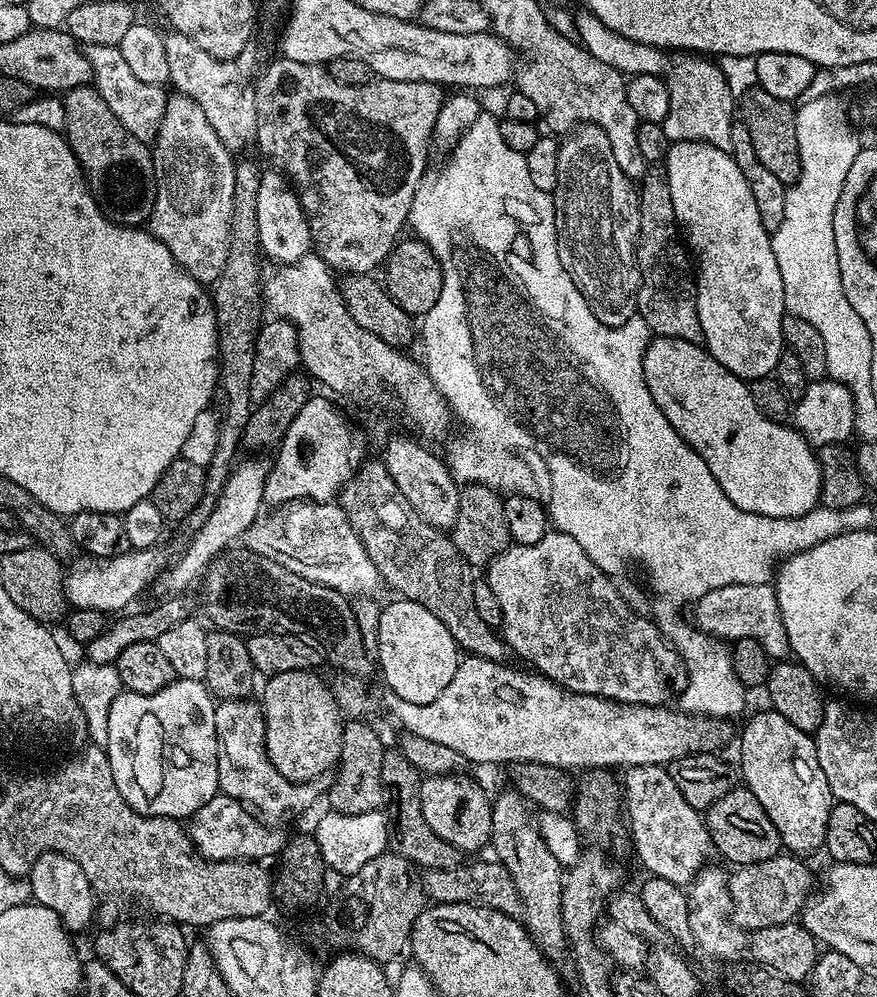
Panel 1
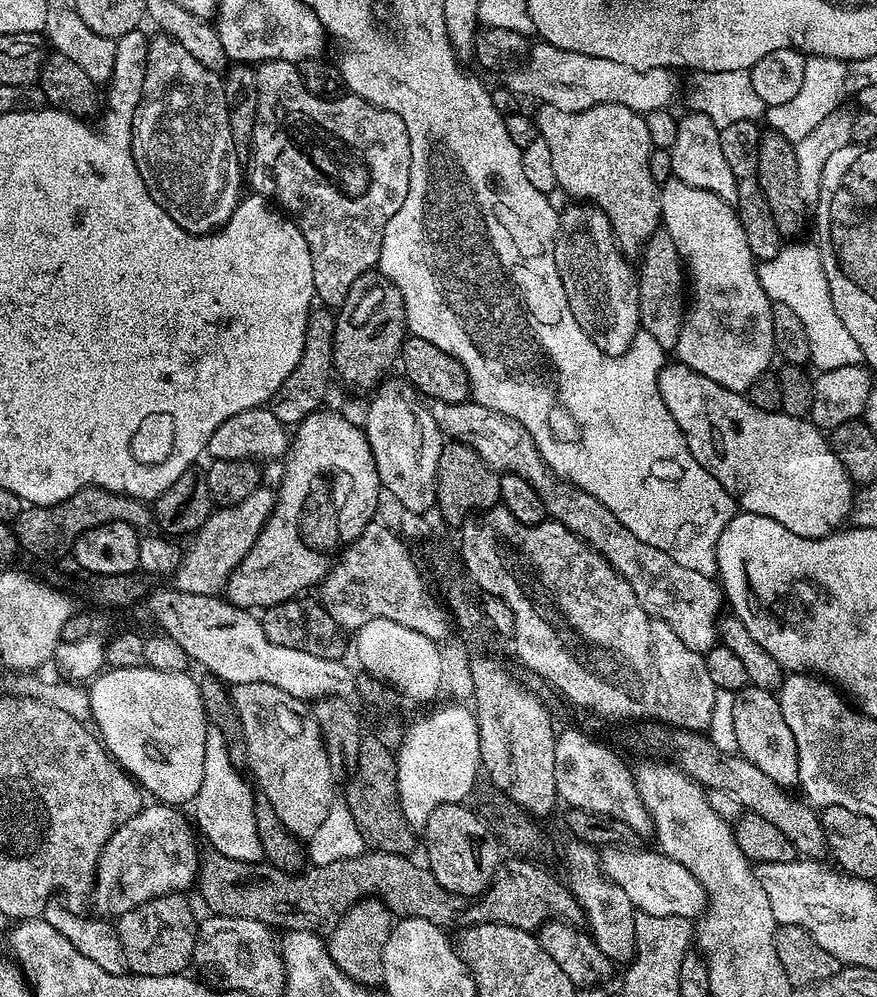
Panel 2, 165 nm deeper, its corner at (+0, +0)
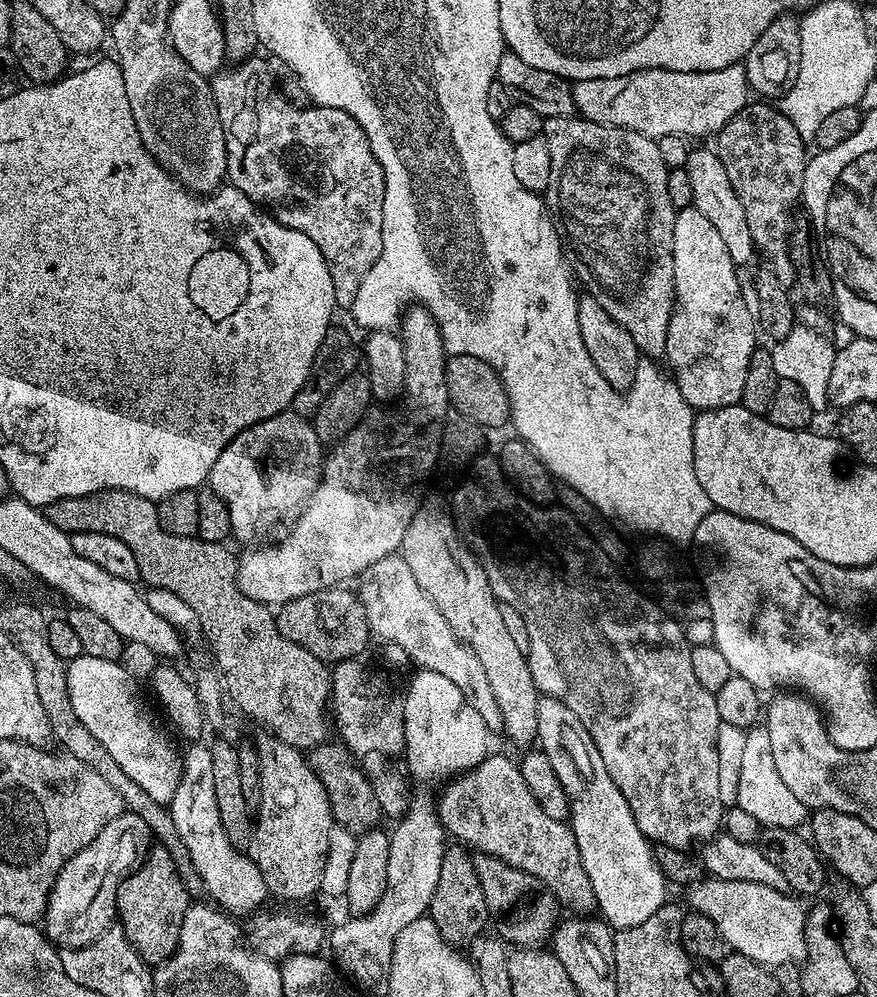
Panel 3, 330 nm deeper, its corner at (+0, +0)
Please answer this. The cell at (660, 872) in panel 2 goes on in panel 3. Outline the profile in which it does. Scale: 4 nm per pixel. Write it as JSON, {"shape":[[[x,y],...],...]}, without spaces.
{"shape":[[[705,878],[700,883],[691,885],[687,892],[687,907],[691,911],[710,918],[710,922],[714,922],[714,926],[718,926],[718,934],[722,934],[725,945],[731,951],[741,952],[746,958],[772,970],[777,970],[776,968],[782,967],[783,964],[799,965],[807,954],[806,938],[804,937],[806,908],[805,905],[800,905],[803,903],[795,895],[758,882],[734,882],[715,878]]]}

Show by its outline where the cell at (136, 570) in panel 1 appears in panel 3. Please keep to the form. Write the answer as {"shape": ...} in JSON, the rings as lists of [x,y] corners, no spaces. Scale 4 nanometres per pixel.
{"shape":[[[422,306],[409,307],[398,325],[398,335],[404,344],[405,362],[400,409],[397,412],[369,411],[344,440],[331,445],[324,458],[320,485],[295,521],[296,533],[281,544],[256,548],[239,557],[236,581],[242,594],[260,604],[279,606],[294,598],[302,598],[302,594],[314,594],[323,588],[355,581],[374,562],[378,562],[378,558],[393,555],[399,549],[406,526],[410,526],[414,514],[420,509],[424,479],[440,460],[440,431],[444,428],[444,417],[450,411],[450,401],[446,386],[446,353],[436,319]]]}

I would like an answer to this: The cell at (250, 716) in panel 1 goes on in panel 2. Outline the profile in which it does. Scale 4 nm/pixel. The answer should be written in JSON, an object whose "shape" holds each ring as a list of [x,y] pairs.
{"shape":[[[209,727],[206,734],[206,758],[202,762],[202,786],[198,786],[198,794],[191,801],[190,809],[196,815],[194,824],[199,835],[204,835],[212,843],[209,844],[211,851],[238,862],[258,864],[261,863],[262,853],[254,822],[254,788],[247,779],[244,781],[240,777],[240,772],[241,769],[230,760],[222,730]]]}

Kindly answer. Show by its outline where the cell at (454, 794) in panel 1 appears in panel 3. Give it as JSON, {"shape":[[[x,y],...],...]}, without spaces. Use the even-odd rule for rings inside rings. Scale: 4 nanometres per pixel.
{"shape":[[[464,846],[445,847],[442,871],[438,873],[438,886],[434,886],[434,898],[428,907],[433,922],[438,926],[447,944],[461,946],[475,941],[481,935],[484,923],[490,920],[486,898],[475,873],[472,856]],[[456,847],[456,848],[452,848]],[[477,935],[477,936],[476,936]],[[476,936],[476,937],[475,937]]]}

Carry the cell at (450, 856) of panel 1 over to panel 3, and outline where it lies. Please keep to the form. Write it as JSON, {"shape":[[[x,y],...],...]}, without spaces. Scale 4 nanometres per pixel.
{"shape":[[[325,742],[307,753],[308,765],[318,774],[318,782],[326,790],[332,807],[332,819],[346,831],[359,834],[369,832],[381,823],[382,813],[374,796],[374,787],[368,781],[365,769],[354,759],[351,752],[339,742]]]}

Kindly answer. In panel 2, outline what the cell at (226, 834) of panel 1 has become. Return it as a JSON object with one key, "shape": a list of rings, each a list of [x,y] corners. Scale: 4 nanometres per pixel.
{"shape":[[[152,802],[112,832],[96,863],[96,878],[90,889],[90,897],[101,917],[118,918],[156,896],[187,893],[187,888],[197,883],[197,837],[193,825],[189,821],[188,825],[180,812],[183,811],[179,807]]]}

